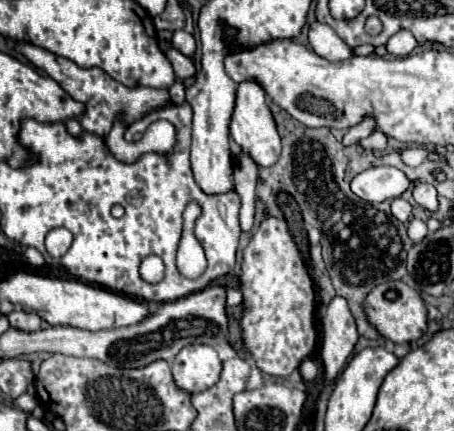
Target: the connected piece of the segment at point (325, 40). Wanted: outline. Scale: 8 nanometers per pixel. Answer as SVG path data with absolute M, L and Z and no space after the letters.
M312 22L310 30L308 30L308 42L314 48L314 52L322 58L330 58L330 60L342 60L342 58L350 58L352 50L350 46L326 24L322 22Z

